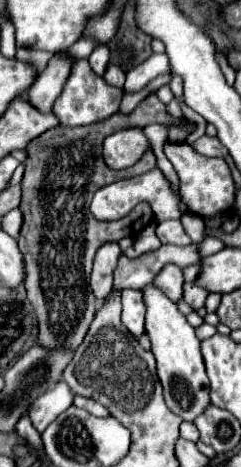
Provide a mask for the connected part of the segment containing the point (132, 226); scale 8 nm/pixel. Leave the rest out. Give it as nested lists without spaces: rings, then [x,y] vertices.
[[[157,95],[147,97],[127,115],[119,111],[103,121],[83,127],[57,125],[25,147],[27,159],[23,163],[25,175],[19,203],[19,211],[23,213],[19,249],[25,261],[27,299],[31,299],[31,305],[35,307],[39,319],[39,343],[45,347],[79,347],[97,311],[97,299],[89,287],[95,251],[103,243],[137,235],[153,221],[149,203],[139,203],[129,215],[117,221],[99,221],[89,211],[97,189],[115,183],[121,177],[139,175],[139,169],[133,167],[121,171],[109,169],[103,163],[103,139],[111,133],[131,127],[147,127],[151,123],[177,123],[177,119],[169,117]]]

